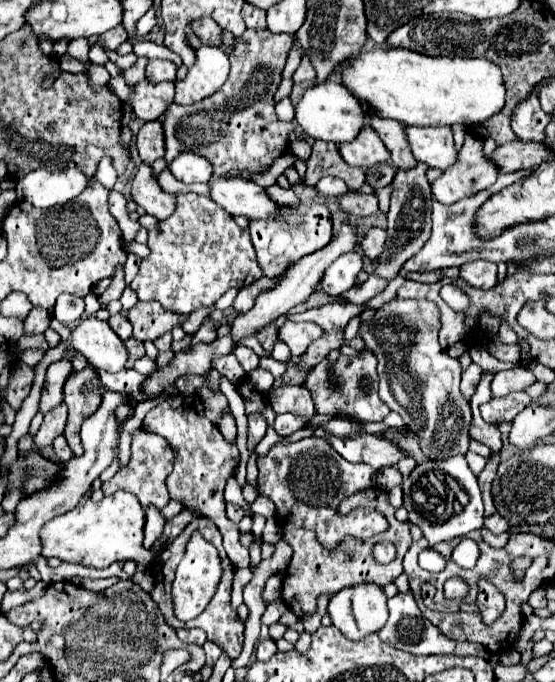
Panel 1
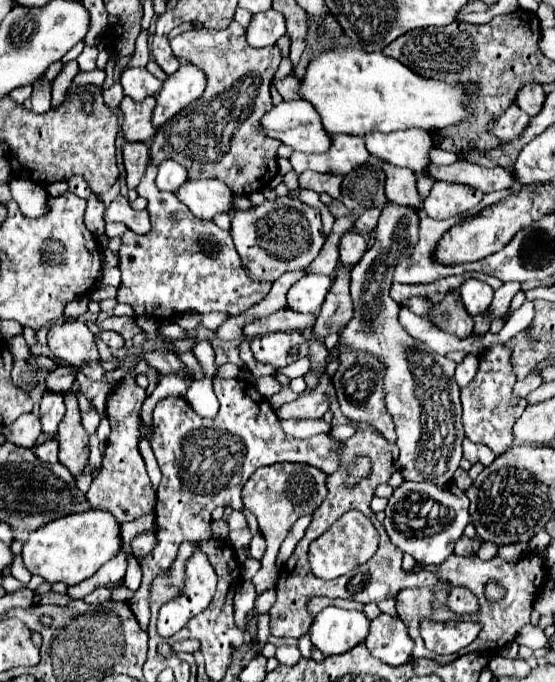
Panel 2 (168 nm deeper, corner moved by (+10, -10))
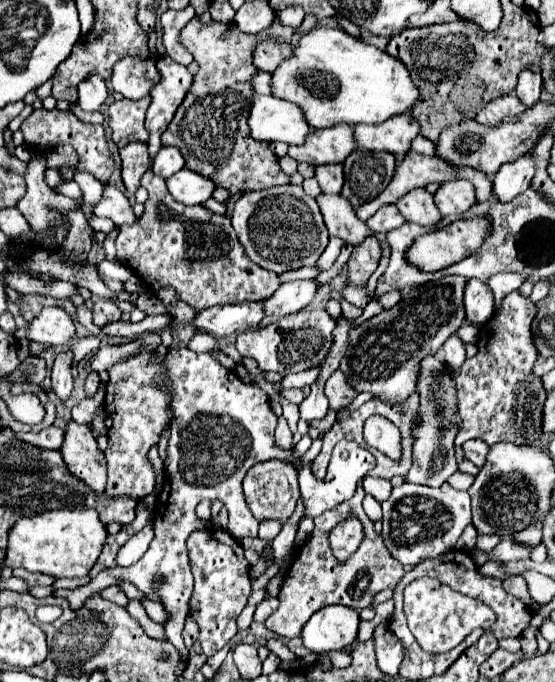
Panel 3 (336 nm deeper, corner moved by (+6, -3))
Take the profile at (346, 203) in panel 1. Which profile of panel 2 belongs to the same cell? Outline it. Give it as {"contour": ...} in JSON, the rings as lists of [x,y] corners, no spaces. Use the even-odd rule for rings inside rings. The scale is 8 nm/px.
{"contour":[[[368,208],[368,210],[364,210],[356,218],[356,222],[354,222],[354,230],[360,232],[360,234],[372,230],[376,226],[376,222],[378,222],[378,216],[380,216],[380,208]]]}

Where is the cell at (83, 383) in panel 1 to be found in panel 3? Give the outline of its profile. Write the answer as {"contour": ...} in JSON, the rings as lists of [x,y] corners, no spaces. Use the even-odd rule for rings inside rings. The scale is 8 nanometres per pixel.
{"contour":[[[70,423],[66,427],[66,439],[60,449],[66,467],[72,475],[82,479],[92,491],[102,493],[106,487],[106,463],[104,453],[98,449],[88,425]]]}

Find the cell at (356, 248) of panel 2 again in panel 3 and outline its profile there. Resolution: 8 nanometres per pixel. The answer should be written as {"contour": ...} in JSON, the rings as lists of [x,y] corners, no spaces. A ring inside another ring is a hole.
{"contour":[[[320,193],[316,197],[316,203],[320,207],[320,213],[324,217],[324,223],[330,231],[330,235],[340,237],[344,243],[358,245],[368,235],[374,235],[374,231],[356,217],[354,207],[342,195]]]}

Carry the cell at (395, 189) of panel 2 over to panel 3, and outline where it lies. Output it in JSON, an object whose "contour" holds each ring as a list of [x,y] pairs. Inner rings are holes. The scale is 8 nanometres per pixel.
{"contour":[[[426,189],[410,191],[396,205],[398,205],[400,213],[410,223],[416,223],[416,225],[422,225],[422,227],[434,227],[436,223],[442,221],[442,215],[436,209],[434,199],[432,199],[432,195]]]}

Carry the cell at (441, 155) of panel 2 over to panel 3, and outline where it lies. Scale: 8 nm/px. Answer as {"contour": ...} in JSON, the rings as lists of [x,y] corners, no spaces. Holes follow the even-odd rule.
{"contour":[[[416,135],[412,141],[412,149],[418,153],[426,153],[426,155],[434,155],[434,143],[430,139],[424,139],[422,135]]]}

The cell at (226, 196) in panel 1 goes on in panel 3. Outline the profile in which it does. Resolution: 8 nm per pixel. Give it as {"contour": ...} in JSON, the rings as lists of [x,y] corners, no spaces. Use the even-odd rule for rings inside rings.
{"contour":[[[188,169],[174,173],[170,179],[166,179],[166,185],[172,197],[184,205],[202,205],[214,191],[214,183],[210,179],[204,179]]]}

